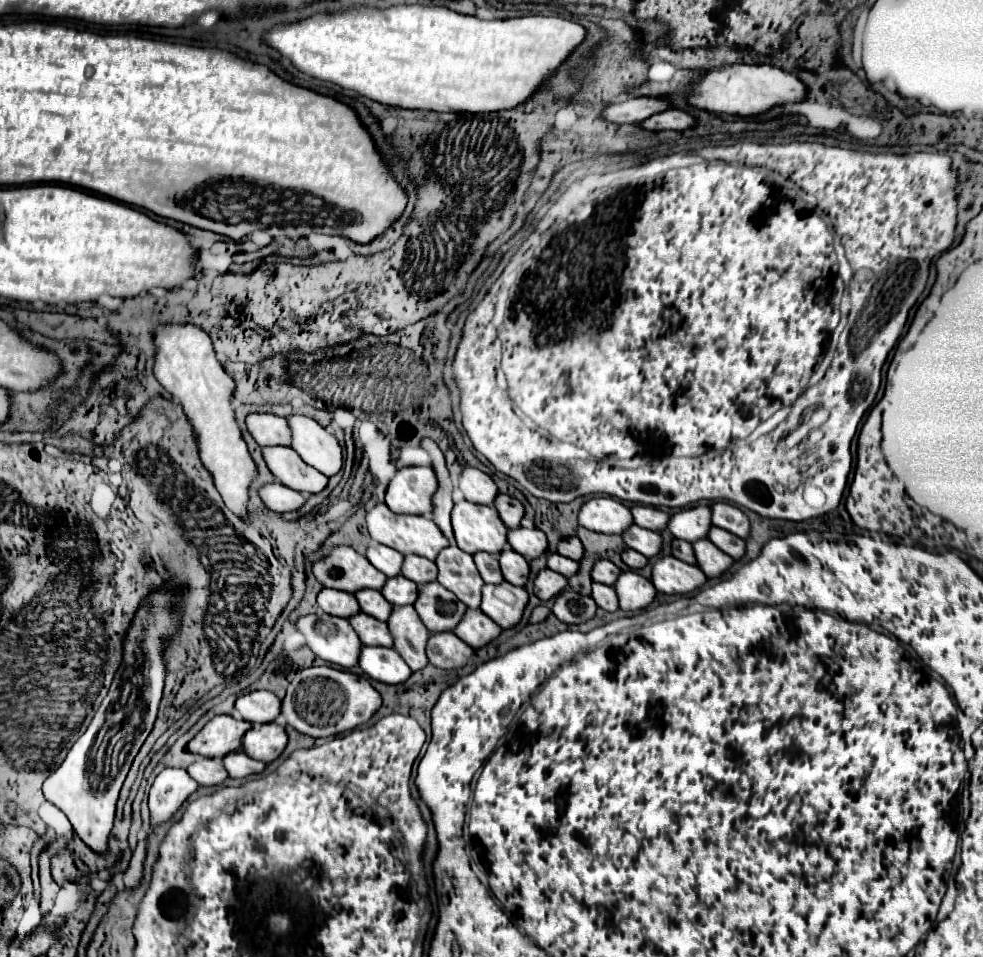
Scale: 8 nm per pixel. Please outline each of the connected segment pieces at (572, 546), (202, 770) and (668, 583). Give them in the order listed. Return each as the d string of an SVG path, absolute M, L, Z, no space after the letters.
M570 536L566 540L560 540L558 542L558 554L566 556L566 558L572 558L572 560L580 560L582 558L582 542L576 538L576 536Z
M198 756L198 760L194 760L186 772L202 786L218 786L228 778L228 772L222 766L220 758L202 758Z
M662 556L652 566L652 584L662 594L688 594L706 582L698 566L686 564L674 556Z

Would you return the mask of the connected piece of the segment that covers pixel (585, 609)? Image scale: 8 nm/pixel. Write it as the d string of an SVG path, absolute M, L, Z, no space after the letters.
M564 590L556 596L552 612L560 622L566 624L580 624L590 620L596 614L596 602L590 596L582 596L572 590Z

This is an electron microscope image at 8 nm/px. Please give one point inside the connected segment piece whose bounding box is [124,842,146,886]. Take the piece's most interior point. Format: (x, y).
(133, 873)

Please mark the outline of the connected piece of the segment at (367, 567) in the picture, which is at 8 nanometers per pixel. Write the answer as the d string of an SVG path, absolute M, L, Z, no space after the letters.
M334 546L326 558L312 562L312 574L322 586L350 594L360 588L380 590L386 582L386 576L350 546Z

